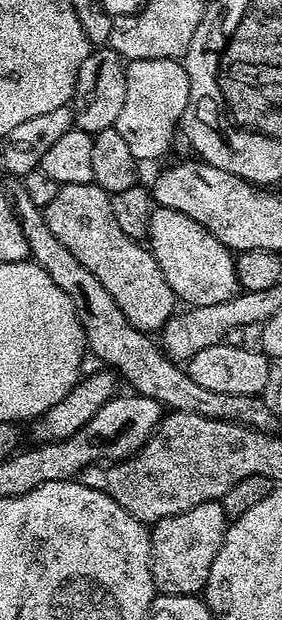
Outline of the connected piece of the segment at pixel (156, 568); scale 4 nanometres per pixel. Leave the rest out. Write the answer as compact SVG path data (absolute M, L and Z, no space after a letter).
M221 501L205 502L188 508L176 516L153 523L150 530L150 567L158 594L201 595L206 589L212 560L220 552L228 519Z

